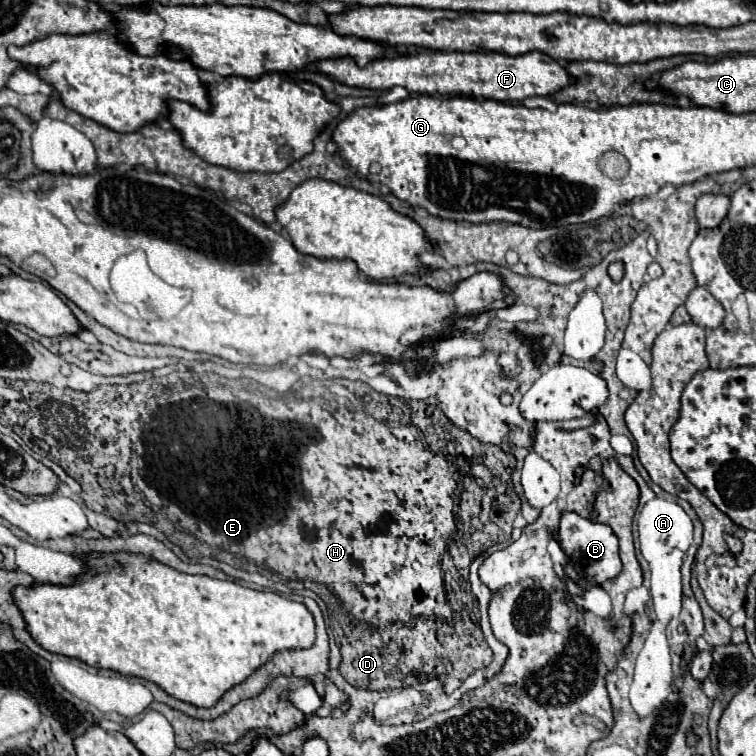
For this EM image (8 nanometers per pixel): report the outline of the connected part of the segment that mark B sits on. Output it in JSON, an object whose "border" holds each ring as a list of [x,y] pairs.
{"border":[[[564,513],[560,519],[560,547],[566,553],[570,567],[572,569],[582,569],[582,585],[586,587],[602,587],[606,581],[614,579],[620,569],[620,557],[618,557],[618,539],[612,533],[612,529],[608,525],[590,521],[590,519],[582,519],[576,513]]]}

